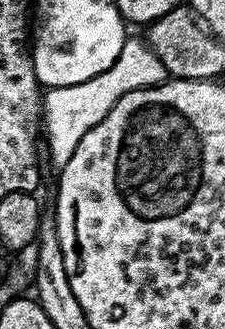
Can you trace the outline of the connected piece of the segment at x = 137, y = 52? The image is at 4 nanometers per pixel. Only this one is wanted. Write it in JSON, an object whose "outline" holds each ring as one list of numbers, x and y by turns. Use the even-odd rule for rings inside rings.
{"outline":[[130,35,127,36,116,63,112,63,108,71,100,71,100,75,92,75,92,79,84,79,84,83,72,83,72,87,46,89,42,98,42,113,46,117,46,141,50,144,50,157,54,160,55,170,61,171,66,166,68,159,72,159,76,152,76,147,80,147,80,139,84,139,84,135,88,135,88,131,92,131,92,127,96,127,96,123,100,123,100,119,104,119,104,115,108,115,108,111,112,111,112,107,116,107,116,103,121,97,128,95,128,91,161,85,167,77,164,63,156,59,145,40,141,36]]}

